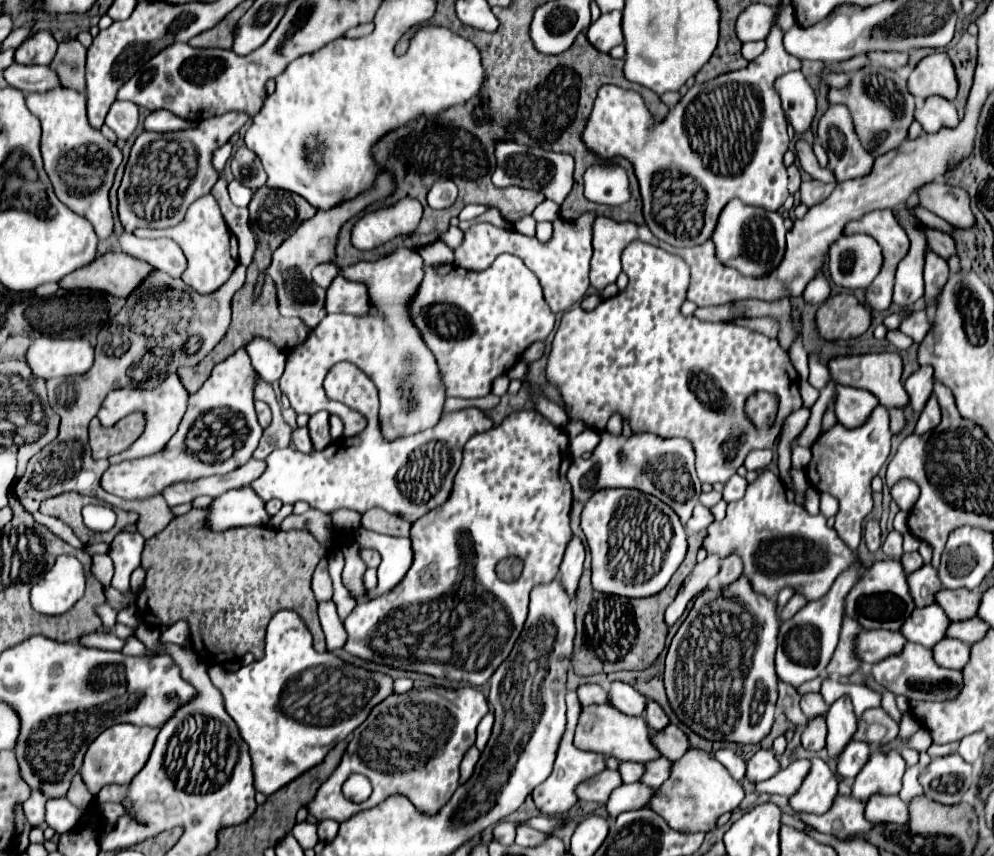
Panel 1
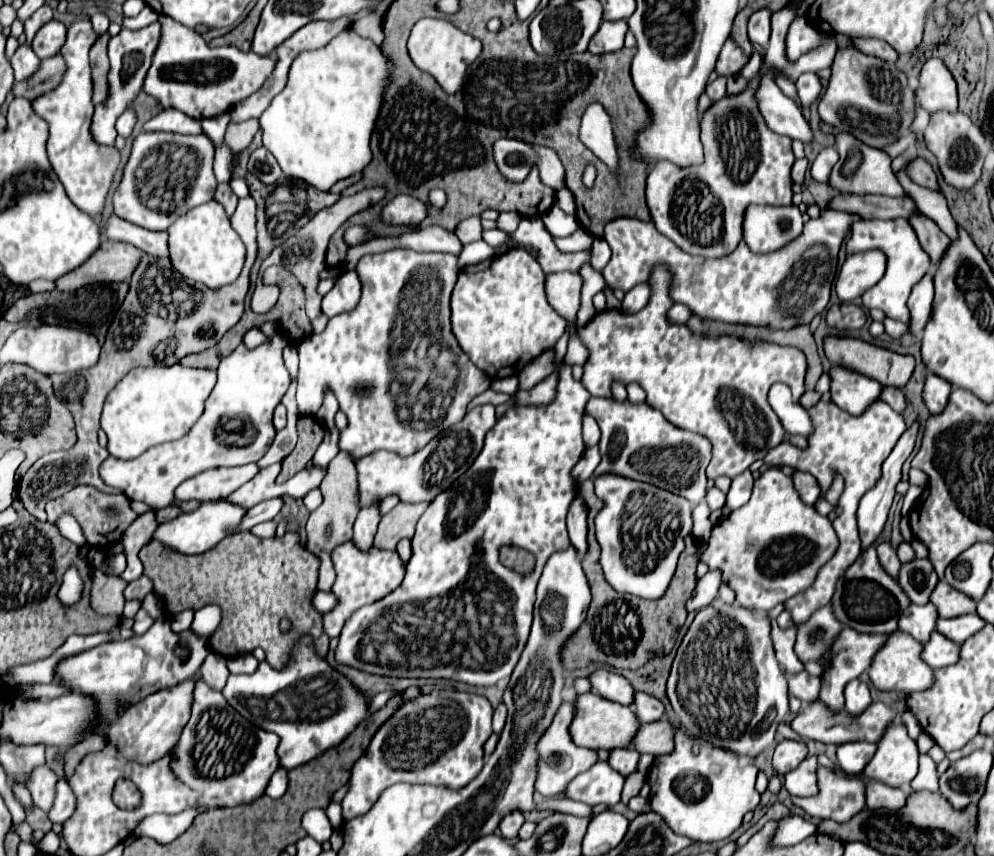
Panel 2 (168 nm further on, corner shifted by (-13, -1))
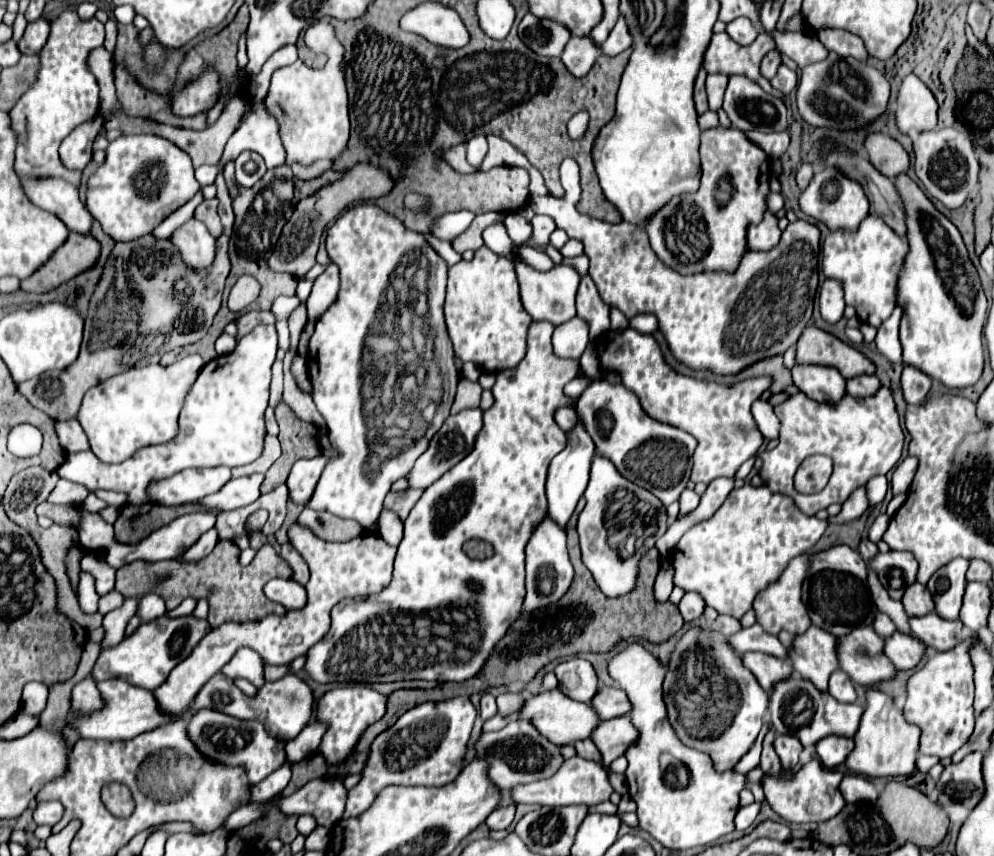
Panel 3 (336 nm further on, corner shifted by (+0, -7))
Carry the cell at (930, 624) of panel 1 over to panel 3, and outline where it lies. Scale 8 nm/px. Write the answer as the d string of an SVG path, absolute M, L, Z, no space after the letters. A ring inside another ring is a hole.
M878 613L878 615L874 617L872 627L874 627L874 631L876 631L880 637L888 637L888 635L892 635L892 633L896 631L894 623L892 623L892 621L890 621L890 617L888 617L888 615L884 615L884 613Z

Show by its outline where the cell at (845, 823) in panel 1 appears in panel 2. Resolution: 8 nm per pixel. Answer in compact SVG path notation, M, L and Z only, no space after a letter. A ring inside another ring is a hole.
M819 767L819 793L815 797L791 797L807 815L815 819L833 819L837 823L849 821L855 813L867 809L865 783L861 777L849 777Z

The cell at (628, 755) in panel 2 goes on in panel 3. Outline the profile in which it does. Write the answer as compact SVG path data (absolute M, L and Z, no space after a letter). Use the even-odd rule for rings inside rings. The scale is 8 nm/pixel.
M582 739L578 743L574 743L574 749L580 757L584 759L592 759L592 761L598 761L600 763L600 751L596 749L596 745L590 741L590 739Z

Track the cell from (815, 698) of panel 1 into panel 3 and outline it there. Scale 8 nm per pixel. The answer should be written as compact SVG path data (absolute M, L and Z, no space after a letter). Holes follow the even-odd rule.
M742 653L742 663L746 669L752 671L752 675L756 677L756 681L760 683L760 687L770 693L772 685L780 679L786 679L792 675L792 665L786 659L778 659L774 655L766 655L766 653Z

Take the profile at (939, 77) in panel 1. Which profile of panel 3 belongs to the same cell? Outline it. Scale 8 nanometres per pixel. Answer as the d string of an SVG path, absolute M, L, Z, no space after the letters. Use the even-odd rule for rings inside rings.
M916 75L904 77L896 101L896 127L900 129L900 133L908 135L936 127L938 103L932 91Z

